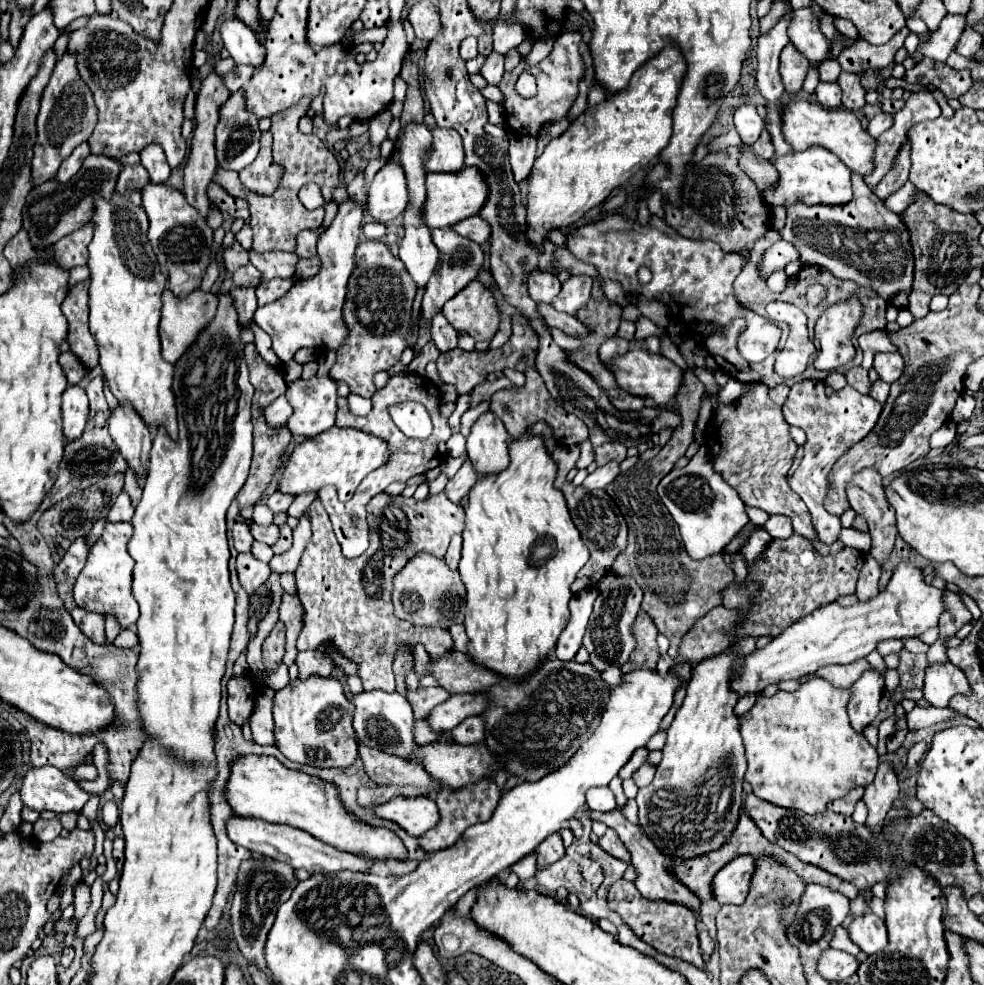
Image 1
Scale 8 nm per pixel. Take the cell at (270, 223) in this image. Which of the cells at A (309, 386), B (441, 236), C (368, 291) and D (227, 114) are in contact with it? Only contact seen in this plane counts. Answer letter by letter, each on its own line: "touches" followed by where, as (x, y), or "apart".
A: apart
B: apart
C: apart
D: touches (228, 168)

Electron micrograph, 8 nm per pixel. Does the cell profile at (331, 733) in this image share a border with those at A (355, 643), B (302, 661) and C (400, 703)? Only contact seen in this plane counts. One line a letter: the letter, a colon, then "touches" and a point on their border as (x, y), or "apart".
A: apart
B: touches (313, 674)
C: touches (352, 721)

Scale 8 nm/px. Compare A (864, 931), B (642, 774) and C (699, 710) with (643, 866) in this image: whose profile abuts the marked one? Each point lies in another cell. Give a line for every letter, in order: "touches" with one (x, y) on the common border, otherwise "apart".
A: apart
B: apart
C: touches (654, 843)

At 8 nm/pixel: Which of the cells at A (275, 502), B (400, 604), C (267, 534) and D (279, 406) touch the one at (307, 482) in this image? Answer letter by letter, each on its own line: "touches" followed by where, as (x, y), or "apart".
A: touches (286, 492)
B: apart
C: apart
D: apart

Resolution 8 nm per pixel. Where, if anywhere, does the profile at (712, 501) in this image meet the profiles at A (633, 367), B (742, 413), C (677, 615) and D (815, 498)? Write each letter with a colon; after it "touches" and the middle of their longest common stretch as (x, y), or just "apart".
A: apart
B: touches (723, 477)
C: touches (676, 522)
D: apart

